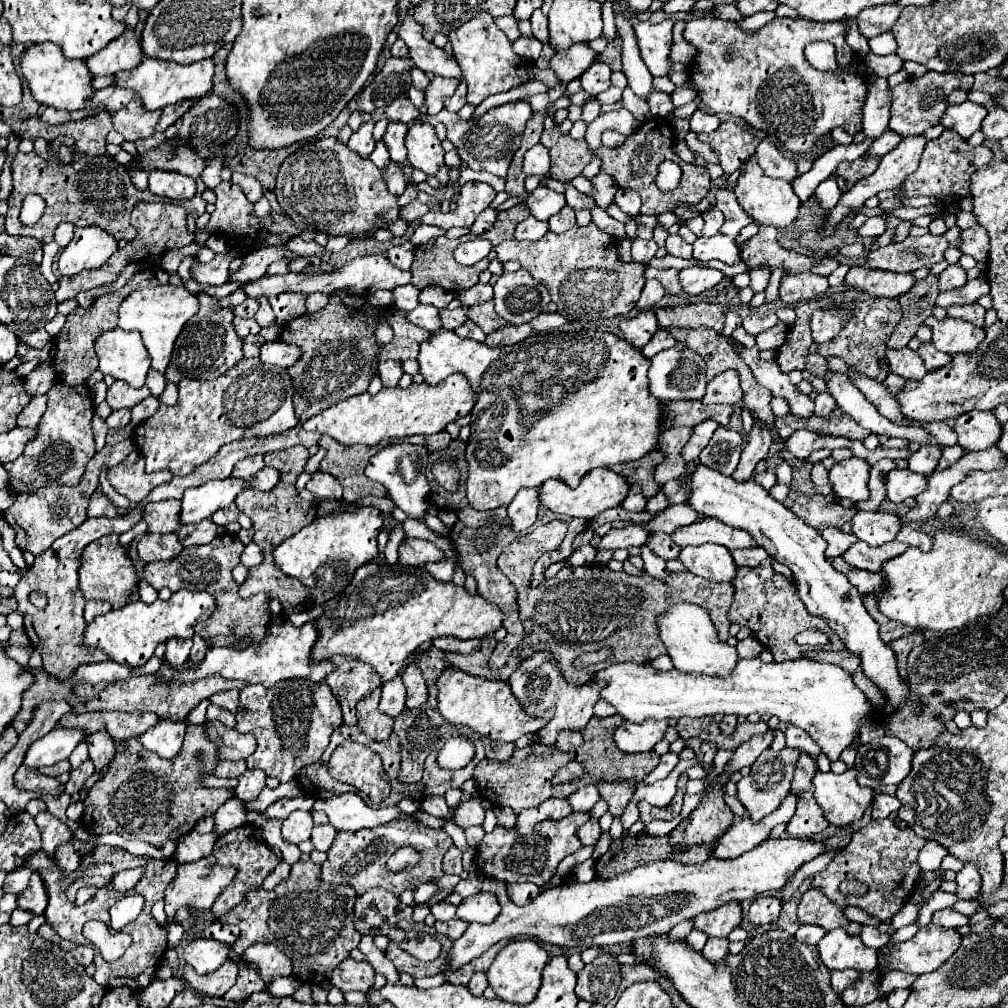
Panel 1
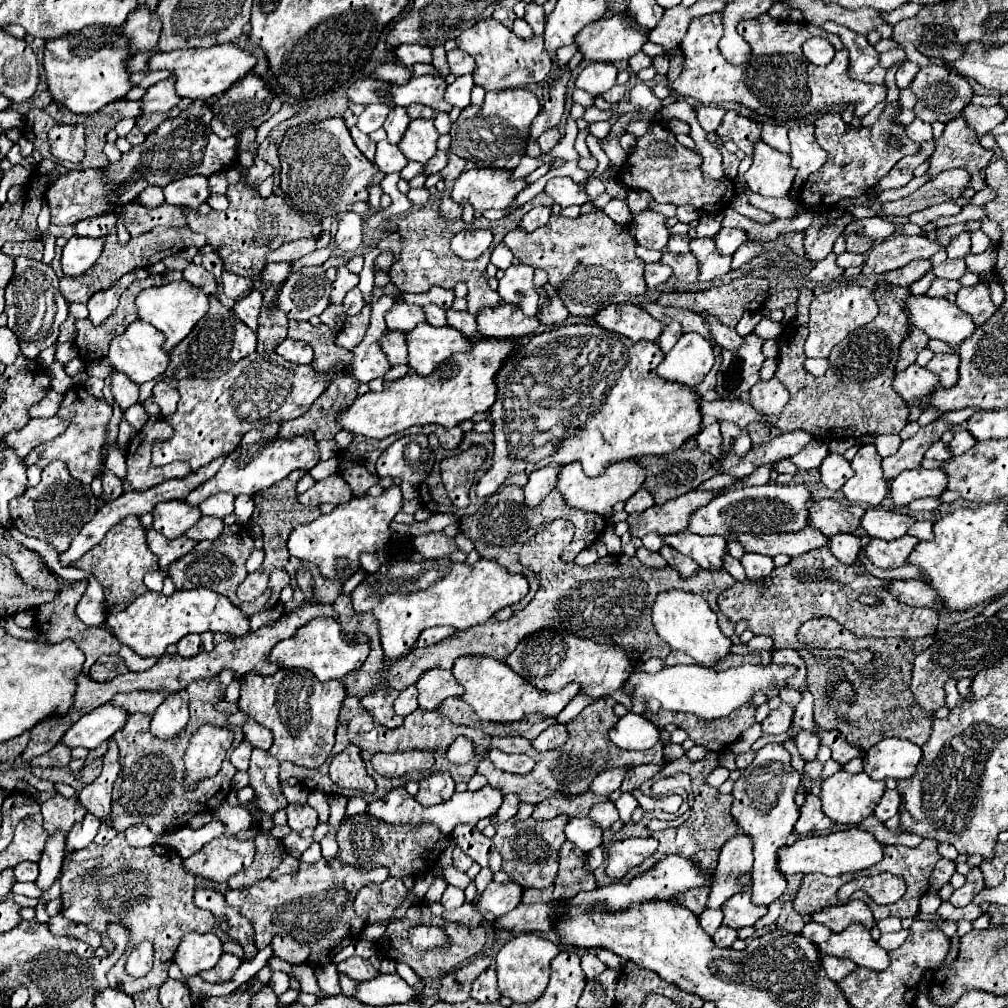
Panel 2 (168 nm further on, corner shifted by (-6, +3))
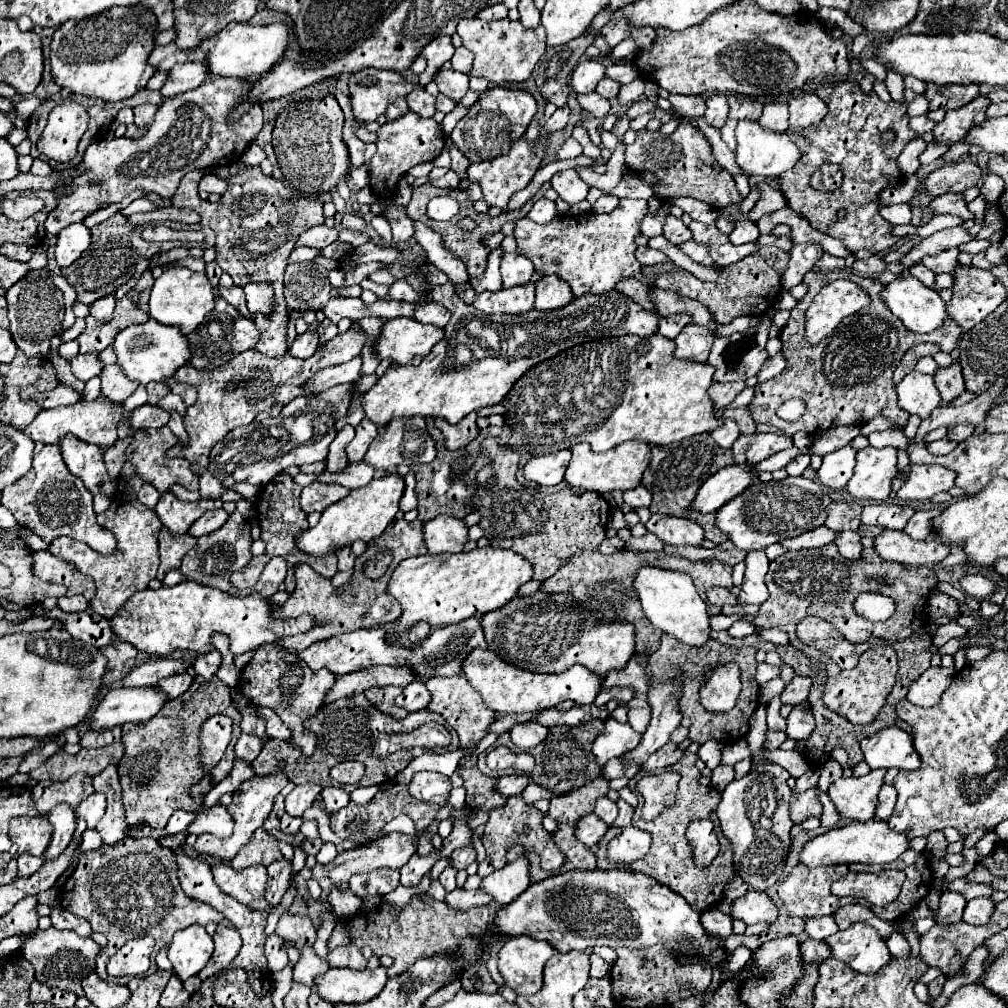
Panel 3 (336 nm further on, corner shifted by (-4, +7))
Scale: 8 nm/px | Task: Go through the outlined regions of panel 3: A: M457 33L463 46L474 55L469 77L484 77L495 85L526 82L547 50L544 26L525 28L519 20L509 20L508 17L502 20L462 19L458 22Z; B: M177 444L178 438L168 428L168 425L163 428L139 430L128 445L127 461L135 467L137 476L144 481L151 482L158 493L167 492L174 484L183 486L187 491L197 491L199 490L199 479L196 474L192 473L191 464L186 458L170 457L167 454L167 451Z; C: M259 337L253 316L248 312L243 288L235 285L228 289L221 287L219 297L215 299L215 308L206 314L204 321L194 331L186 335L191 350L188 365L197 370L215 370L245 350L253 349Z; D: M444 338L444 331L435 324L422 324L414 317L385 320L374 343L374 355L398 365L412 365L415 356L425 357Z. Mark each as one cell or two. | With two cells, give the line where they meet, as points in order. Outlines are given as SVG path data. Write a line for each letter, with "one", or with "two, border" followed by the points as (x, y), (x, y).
A: one
B: one
C: two, border (219, 297), (223, 297), (243, 315), (250, 316)
D: one

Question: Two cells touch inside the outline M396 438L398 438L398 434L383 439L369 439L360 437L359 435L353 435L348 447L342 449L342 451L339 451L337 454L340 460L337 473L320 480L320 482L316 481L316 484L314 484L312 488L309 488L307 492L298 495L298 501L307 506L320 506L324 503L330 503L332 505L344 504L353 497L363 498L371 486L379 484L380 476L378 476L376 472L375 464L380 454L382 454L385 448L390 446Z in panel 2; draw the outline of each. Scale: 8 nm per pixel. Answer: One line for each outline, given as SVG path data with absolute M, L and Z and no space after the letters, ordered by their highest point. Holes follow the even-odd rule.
M398 434L383 439L363 438L353 435L346 449L339 451L338 476L350 486L353 497L363 498L371 486L378 485L380 476L375 464L387 446L390 446Z
M338 473L328 476L309 488L307 492L298 495L298 501L307 506L320 506L324 503L332 505L344 504L353 498L350 486Z

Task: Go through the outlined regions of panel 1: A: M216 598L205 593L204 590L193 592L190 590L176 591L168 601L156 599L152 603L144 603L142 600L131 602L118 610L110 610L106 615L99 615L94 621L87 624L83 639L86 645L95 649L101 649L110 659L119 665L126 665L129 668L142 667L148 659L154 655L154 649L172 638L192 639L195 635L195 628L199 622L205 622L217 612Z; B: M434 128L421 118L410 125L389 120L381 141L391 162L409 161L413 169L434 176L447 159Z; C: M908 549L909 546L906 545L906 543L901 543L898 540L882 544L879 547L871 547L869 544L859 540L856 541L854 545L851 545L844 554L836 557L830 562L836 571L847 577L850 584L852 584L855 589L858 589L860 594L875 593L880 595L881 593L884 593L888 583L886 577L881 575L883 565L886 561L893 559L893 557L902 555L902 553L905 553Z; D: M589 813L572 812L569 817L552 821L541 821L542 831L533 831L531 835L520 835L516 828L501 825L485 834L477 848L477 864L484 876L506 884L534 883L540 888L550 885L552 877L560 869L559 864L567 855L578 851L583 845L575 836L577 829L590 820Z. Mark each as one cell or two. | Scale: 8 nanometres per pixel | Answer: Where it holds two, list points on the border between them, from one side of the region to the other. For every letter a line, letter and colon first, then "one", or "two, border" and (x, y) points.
A: one
B: two, border (410, 125), (404, 135), (407, 160)
C: two, border (840, 556), (857, 568), (880, 573)
D: one

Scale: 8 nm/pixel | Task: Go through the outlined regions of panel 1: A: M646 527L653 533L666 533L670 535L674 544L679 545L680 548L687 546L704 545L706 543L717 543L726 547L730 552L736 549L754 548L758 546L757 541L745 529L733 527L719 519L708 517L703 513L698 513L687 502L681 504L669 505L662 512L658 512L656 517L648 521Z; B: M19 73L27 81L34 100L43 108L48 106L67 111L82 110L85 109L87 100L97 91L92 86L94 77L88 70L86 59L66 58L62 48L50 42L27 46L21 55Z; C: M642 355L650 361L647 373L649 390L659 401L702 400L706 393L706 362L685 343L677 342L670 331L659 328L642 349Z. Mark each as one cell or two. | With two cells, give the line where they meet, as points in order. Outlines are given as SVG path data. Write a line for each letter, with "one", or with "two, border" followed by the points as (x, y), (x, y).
A: two, border (707, 516), (677, 529), (670, 535)
B: one
C: two, border (676, 341), (672, 346), (660, 350), (649, 360)

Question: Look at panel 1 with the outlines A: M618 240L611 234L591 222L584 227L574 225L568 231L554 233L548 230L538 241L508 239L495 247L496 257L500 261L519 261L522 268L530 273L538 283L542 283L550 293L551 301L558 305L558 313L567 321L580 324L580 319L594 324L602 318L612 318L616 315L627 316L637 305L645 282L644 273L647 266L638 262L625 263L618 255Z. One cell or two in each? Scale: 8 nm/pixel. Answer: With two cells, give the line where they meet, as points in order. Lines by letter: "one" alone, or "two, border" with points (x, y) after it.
A: one

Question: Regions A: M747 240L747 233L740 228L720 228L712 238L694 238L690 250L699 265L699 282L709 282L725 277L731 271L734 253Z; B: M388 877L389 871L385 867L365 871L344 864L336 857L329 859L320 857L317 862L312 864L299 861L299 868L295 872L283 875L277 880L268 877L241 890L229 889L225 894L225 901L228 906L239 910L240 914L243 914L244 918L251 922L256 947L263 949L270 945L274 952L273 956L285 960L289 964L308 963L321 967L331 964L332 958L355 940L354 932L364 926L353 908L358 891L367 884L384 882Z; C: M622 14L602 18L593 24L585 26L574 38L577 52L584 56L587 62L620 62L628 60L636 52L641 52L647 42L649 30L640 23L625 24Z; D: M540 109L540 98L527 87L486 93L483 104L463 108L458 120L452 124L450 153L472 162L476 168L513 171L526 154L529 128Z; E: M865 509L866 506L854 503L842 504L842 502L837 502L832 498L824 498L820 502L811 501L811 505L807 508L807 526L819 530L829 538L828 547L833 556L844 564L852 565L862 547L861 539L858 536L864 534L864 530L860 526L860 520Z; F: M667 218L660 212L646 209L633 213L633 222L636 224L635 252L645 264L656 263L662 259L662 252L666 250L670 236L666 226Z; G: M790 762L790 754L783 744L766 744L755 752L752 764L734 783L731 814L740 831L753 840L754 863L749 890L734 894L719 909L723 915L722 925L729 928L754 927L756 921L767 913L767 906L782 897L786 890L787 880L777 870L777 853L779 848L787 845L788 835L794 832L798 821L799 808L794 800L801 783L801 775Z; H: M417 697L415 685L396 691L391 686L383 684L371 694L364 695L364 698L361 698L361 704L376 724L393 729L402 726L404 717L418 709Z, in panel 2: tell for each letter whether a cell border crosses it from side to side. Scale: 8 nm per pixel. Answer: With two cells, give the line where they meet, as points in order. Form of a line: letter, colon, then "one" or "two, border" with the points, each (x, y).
A: two, border (713, 238), (715, 248), (721, 254), (732, 256)
B: two, border (270, 944), (269, 942), (278, 933), (290, 934), (309, 947), (307, 962)
C: one
D: one
E: two, border (857, 536), (853, 533), (841, 532), (829, 538)
F: two, border (637, 244), (650, 249), (662, 251)
G: two, border (749, 889), (751, 900), (755, 904), (766, 907)
H: two, border (399, 691), (392, 707), (403, 717)

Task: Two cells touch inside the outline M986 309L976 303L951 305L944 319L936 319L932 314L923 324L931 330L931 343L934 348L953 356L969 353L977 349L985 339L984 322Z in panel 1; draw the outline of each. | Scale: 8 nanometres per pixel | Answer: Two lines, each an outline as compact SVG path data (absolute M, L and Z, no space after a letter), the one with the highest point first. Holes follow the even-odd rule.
M978 302L964 305L951 305L946 309L948 317L965 318L965 321L981 328L984 326L986 311Z
M930 314L923 324L931 330L933 347L950 356L973 352L985 339L984 328L972 325L965 318L946 316L944 319L936 319Z

